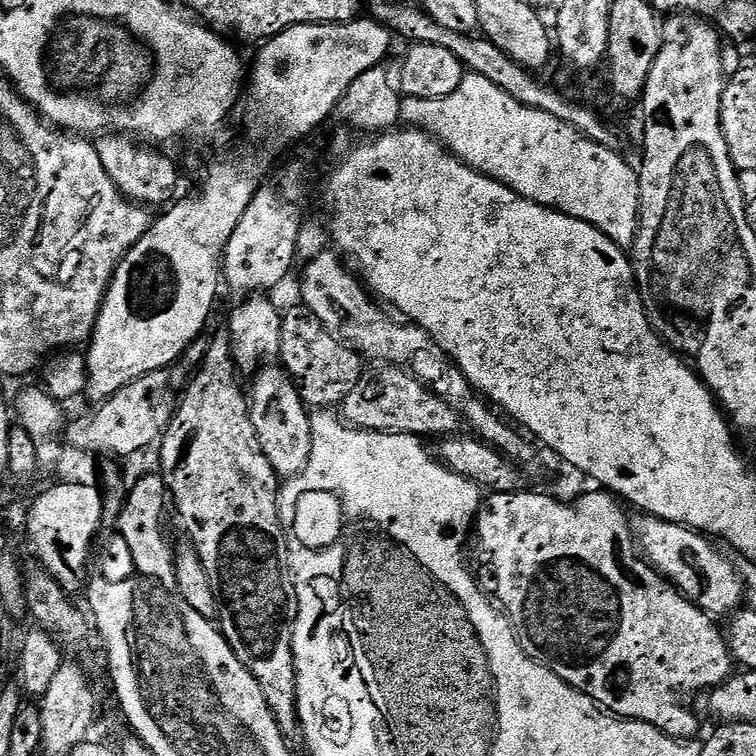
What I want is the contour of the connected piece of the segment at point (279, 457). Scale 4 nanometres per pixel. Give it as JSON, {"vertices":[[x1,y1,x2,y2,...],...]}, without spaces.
{"vertices":[[272,362,261,367,255,373,254,379,256,381,252,384,252,392,250,388,250,411,254,422,254,434,258,434,262,454,270,458,270,466,274,466,277,476,299,476,314,456,313,417,308,417,309,409,298,394,295,382,279,363]]}

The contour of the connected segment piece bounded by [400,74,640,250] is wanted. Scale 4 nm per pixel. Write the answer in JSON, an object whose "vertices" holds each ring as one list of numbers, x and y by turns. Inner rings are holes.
{"vertices":[[468,74,449,96,433,100,401,99,400,119,405,125,436,137,463,164,469,164,474,171,505,184,522,198,594,226,620,248,628,250,633,247,640,223,640,177,637,169,631,168,620,157,619,151,591,141,562,118,523,105,486,77]]}

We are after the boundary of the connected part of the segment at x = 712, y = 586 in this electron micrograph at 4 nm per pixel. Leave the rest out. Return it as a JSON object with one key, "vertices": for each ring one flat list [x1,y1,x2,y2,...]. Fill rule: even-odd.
{"vertices":[[647,514,631,517,630,531,643,559,668,579,687,600,691,600,709,616,727,617,743,605,740,603,744,600,744,584,740,581,735,566,712,545,715,543,707,535,694,528,672,524,668,520,659,520,657,516]]}

